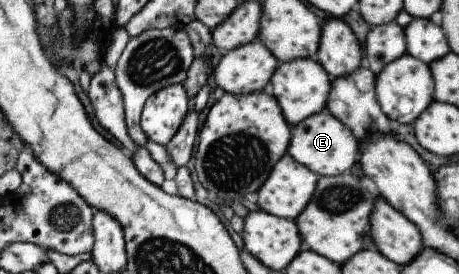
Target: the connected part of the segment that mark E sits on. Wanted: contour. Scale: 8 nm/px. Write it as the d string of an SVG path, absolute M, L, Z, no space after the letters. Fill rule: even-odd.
M325 107L321 112L314 113L293 127L288 152L299 163L311 168L319 176L338 176L357 161L358 142L351 130Z

